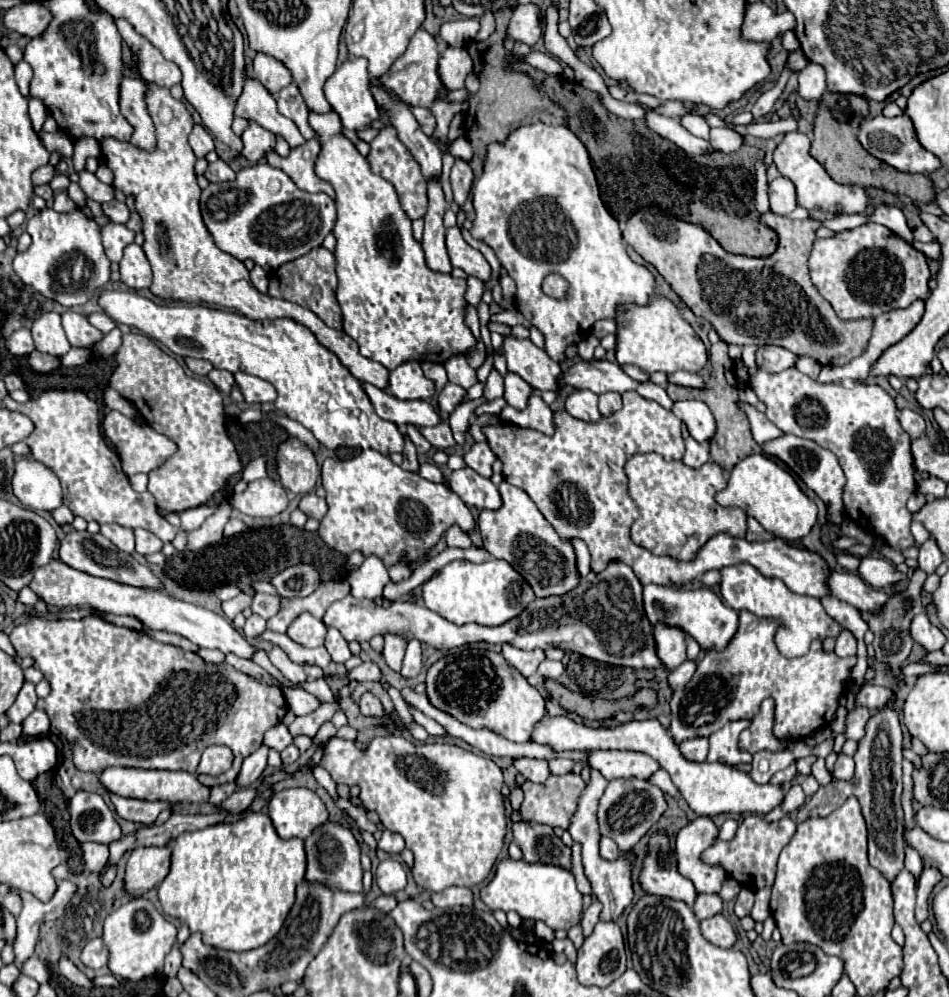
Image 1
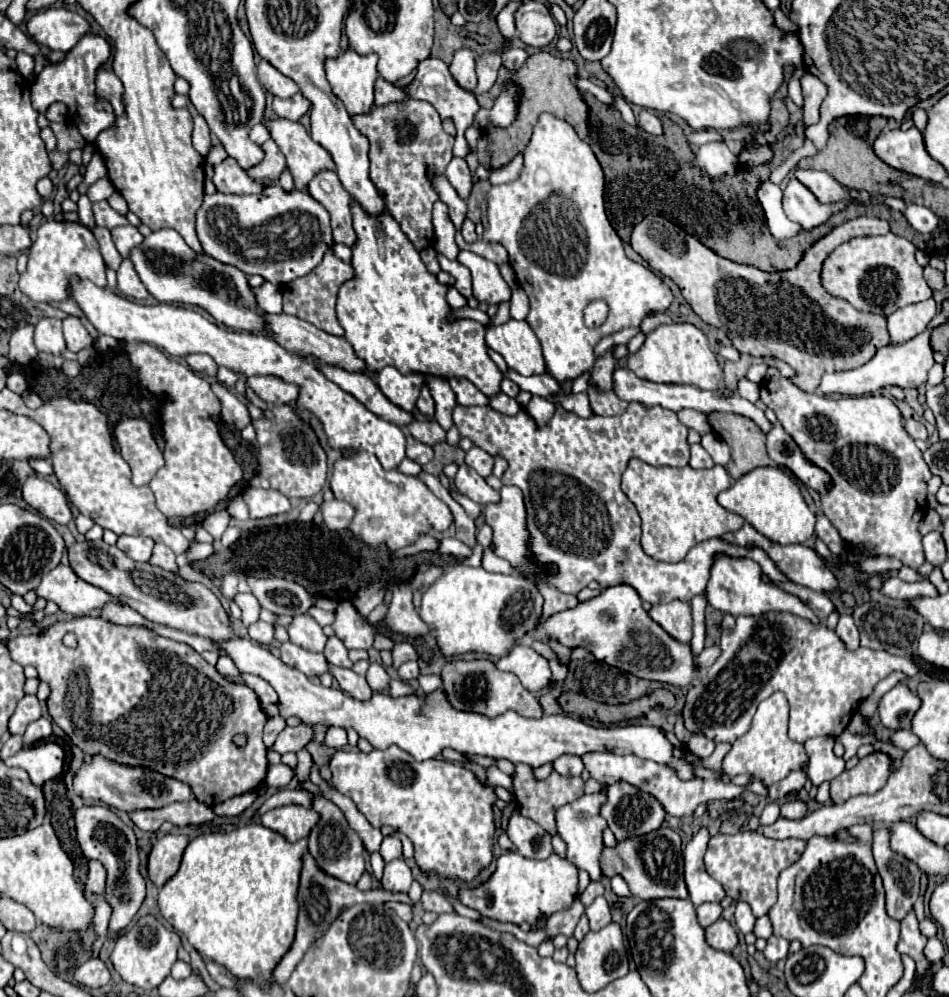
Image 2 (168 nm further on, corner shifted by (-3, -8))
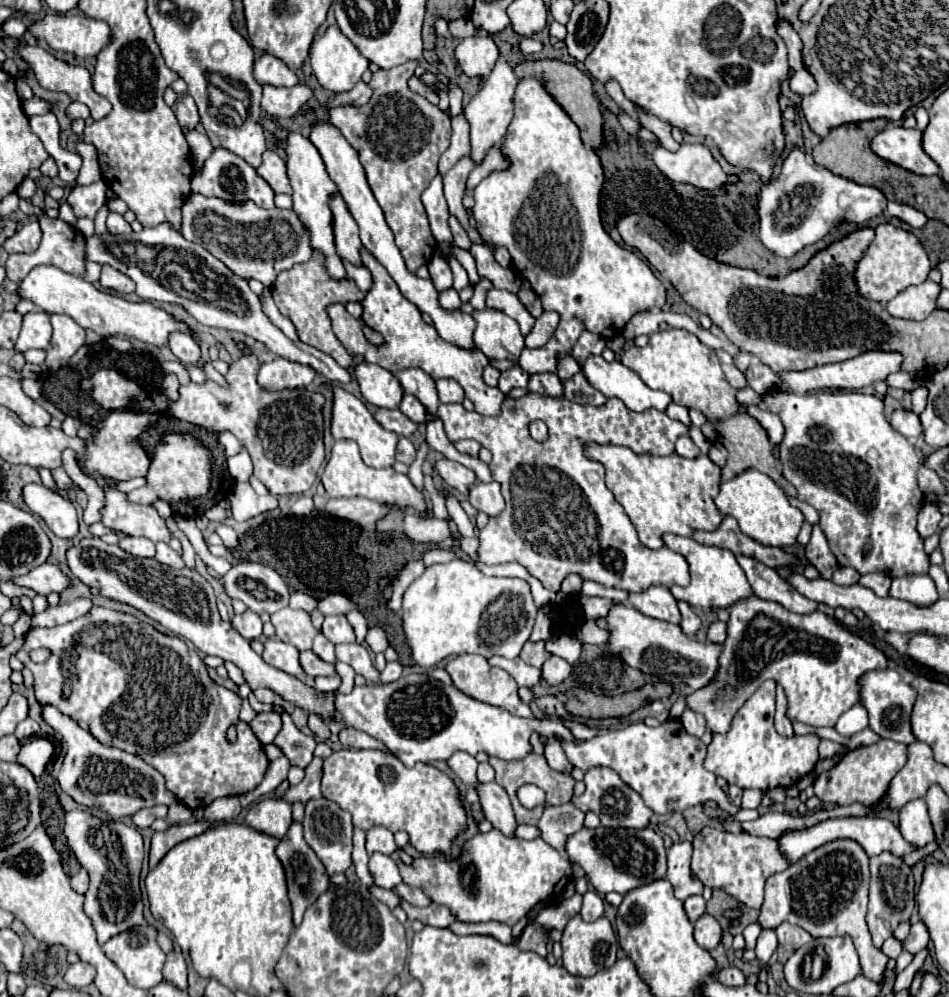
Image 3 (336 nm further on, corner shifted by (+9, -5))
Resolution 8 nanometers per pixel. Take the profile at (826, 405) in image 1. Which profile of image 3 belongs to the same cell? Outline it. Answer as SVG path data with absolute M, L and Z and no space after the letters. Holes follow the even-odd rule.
M772 391L764 395L764 401L772 413L780 415L786 429L778 447L782 475L796 487L796 497L818 511L820 527L838 565L852 567L860 575L884 573L888 577L904 577L912 573L928 573L930 559L924 551L924 541L916 531L916 517L926 499L916 483L916 473L922 461L916 447L886 421L884 403L876 395L856 391L818 391L806 395Z

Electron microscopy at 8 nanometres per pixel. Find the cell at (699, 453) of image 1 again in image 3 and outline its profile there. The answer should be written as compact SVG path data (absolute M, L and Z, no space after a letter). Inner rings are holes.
M682 435L676 441L676 453L682 455L682 457L686 457L686 459L694 459L694 457L700 455L700 449L694 445L694 441L688 435Z

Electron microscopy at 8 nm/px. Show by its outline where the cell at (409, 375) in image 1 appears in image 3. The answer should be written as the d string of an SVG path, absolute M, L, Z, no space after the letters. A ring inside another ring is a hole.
M362 361L354 367L354 377L360 385L362 397L368 403L376 407L386 407L386 409L394 409L400 405L404 391L398 379L388 369Z

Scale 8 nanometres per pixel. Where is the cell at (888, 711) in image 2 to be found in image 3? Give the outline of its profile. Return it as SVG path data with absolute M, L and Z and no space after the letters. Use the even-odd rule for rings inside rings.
M890 667L878 669L878 671L868 671L858 679L858 685L860 685L860 701L866 707L868 719L870 719L868 727L884 739L892 739L892 741L898 741L904 745L914 743L916 737L910 727L910 713L912 713L916 695L914 695L914 689L908 683L904 683L900 673Z

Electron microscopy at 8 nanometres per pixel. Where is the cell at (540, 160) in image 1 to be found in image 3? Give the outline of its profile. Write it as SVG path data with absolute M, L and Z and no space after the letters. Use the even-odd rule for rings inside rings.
M532 77L520 79L514 93L514 119L502 139L500 151L510 161L508 169L492 171L474 189L474 219L480 235L510 251L514 261L514 271L530 281L532 289L542 299L546 311L560 313L560 325L554 337L538 349L524 349L518 365L526 373L556 371L556 355L570 353L580 333L586 329L590 333L612 339L622 333L624 325L632 315L648 311L652 307L664 307L666 287L652 273L652 269L630 249L620 247L610 239L602 227L600 219L600 191L604 185L604 171L600 159L594 151L588 151L580 139L580 129L564 113L564 109L546 91L544 83Z

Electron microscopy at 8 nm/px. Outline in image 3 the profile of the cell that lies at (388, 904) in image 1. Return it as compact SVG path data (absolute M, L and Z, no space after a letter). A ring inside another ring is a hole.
M498 829L476 833L472 839L464 841L462 853L448 861L442 855L420 855L412 859L410 865L404 865L400 857L394 857L394 861L406 885L420 887L434 903L448 907L450 913L464 923L498 921L512 927L536 903L548 899L556 885L564 887L572 881L572 863L566 855L558 853L542 839L524 841L506 837Z

